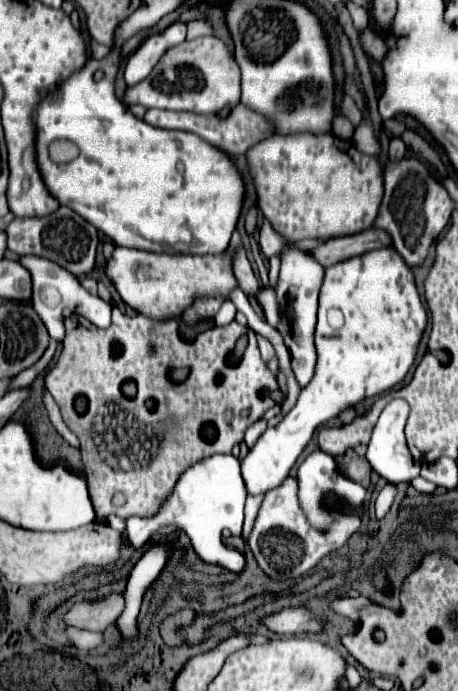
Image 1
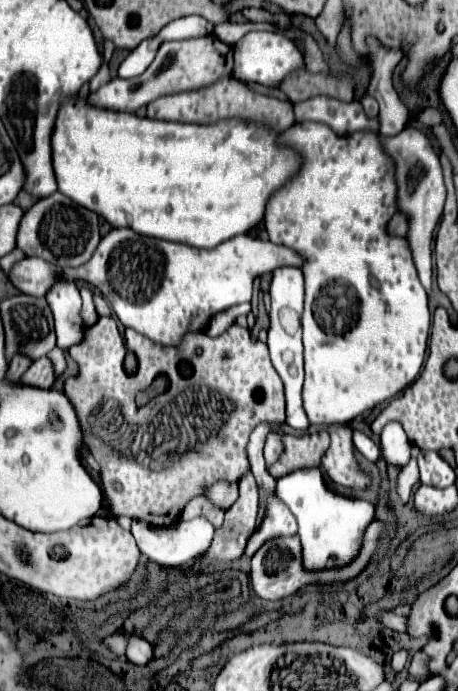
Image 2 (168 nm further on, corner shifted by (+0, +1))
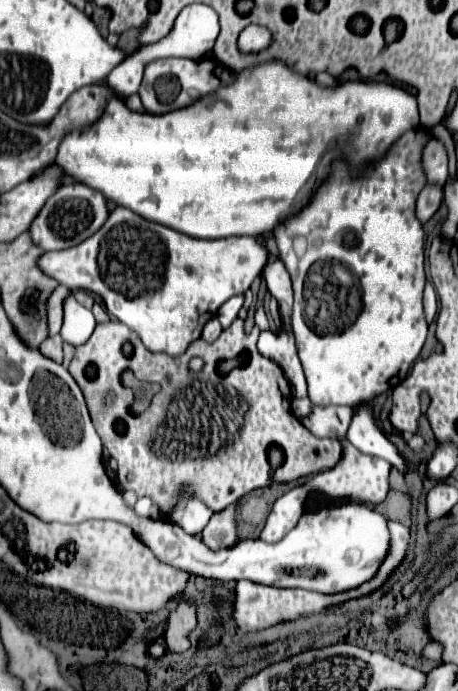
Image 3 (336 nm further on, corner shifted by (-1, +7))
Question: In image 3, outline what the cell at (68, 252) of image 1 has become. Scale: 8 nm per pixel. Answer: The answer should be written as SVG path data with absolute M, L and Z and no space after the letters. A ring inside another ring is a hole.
M83 183L63 185L63 187L59 187L59 191L53 197L49 197L49 201L43 205L41 213L33 221L31 237L33 237L33 243L39 245L43 251L67 249L67 247L79 245L87 237L91 237L105 223L107 217L109 217L107 199L99 191L95 191Z

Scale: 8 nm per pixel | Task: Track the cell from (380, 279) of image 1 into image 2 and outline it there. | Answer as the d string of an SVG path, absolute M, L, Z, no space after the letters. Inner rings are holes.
M302 121L292 125L288 131L280 133L278 143L282 147L292 147L300 155L300 171L284 183L272 197L268 199L266 213L264 213L264 227L270 235L272 243L292 247L304 255L304 279L306 279L306 301L304 301L304 315L302 315L302 327L304 327L304 369L306 369L306 381L304 381L304 411L310 421L310 425L330 425L330 423L348 423L350 419L358 417L364 411L374 409L378 403L396 397L402 389L406 389L420 373L426 353L426 343L430 335L430 309L426 291L418 279L416 267L412 263L412 253L408 251L408 243L404 237L392 237L386 233L388 219L396 213L396 183L394 183L394 163L388 161L386 153L380 147L380 141L376 133L370 131L358 131L352 135L336 135L328 125L316 123L316 121Z

